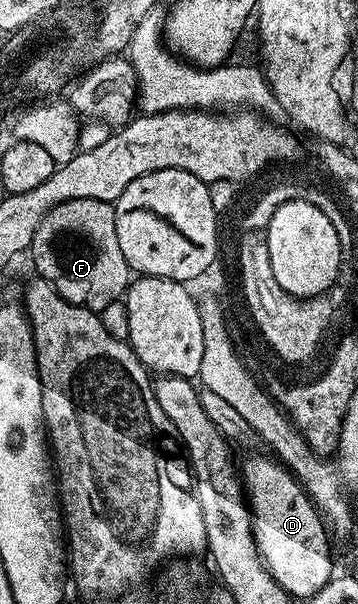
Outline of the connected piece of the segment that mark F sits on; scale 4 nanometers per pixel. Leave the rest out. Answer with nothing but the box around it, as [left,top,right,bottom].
[28,200,131,312]

